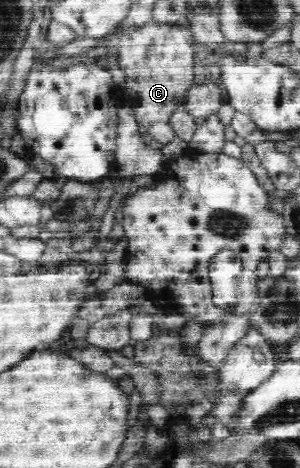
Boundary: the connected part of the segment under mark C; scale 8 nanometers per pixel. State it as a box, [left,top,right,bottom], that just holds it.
[98,23,196,143]

